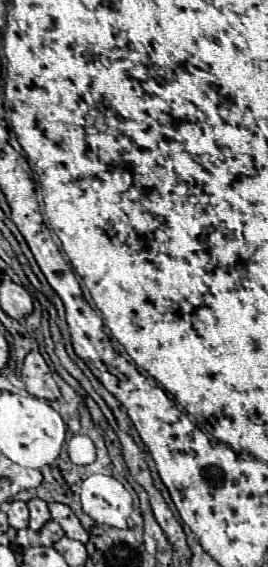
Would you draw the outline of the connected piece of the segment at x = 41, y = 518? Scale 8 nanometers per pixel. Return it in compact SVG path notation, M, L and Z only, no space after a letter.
M32 498L32 500L28 502L28 510L30 510L30 524L28 524L28 530L40 532L40 528L50 520L48 504L46 504L44 500Z

